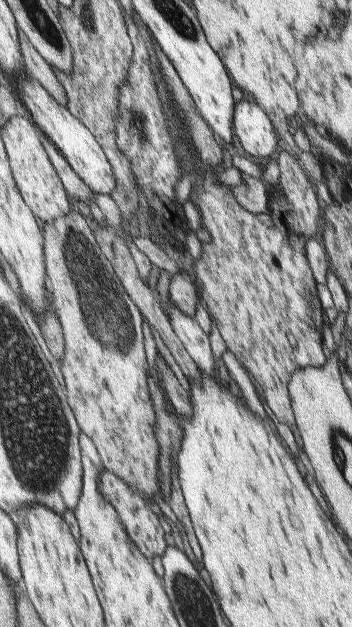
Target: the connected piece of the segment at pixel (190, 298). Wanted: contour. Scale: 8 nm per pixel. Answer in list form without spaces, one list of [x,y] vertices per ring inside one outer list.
[[[182,271],[174,273],[173,277],[170,277],[168,299],[169,303],[172,303],[178,311],[182,311],[188,317],[194,317],[196,305],[201,303],[193,279]]]

